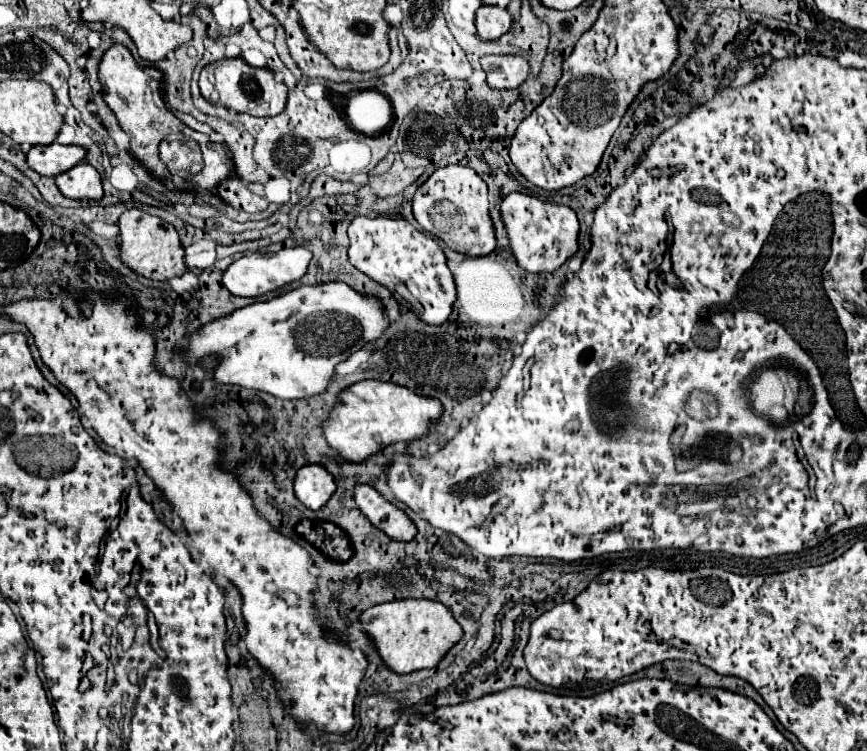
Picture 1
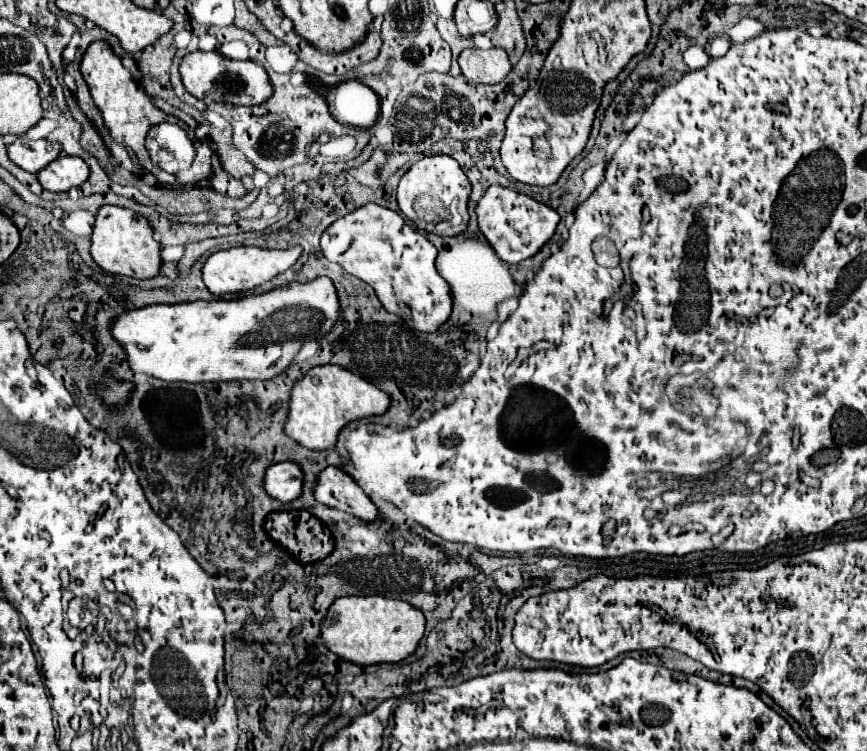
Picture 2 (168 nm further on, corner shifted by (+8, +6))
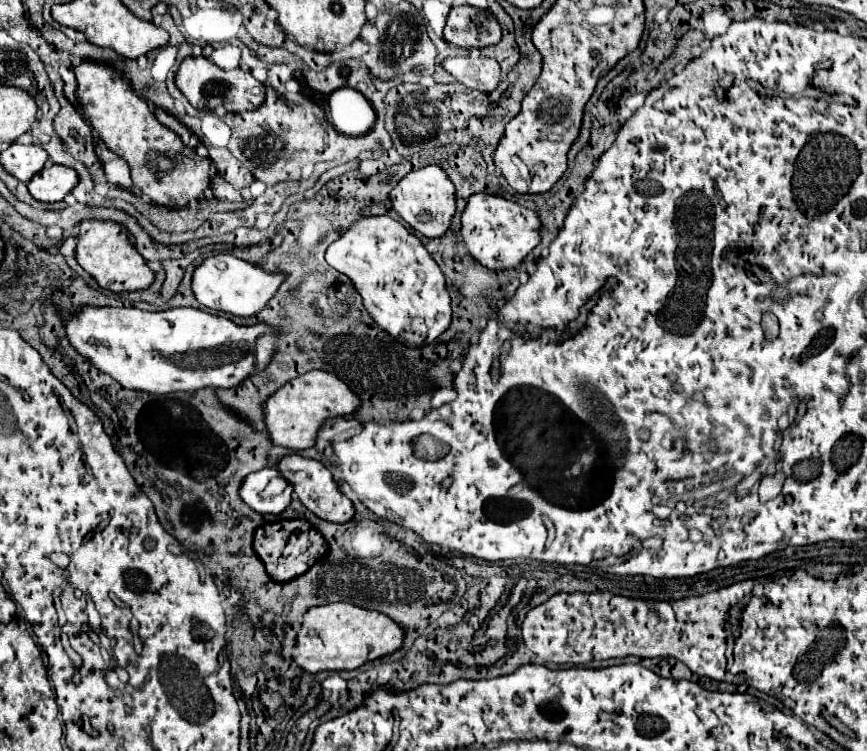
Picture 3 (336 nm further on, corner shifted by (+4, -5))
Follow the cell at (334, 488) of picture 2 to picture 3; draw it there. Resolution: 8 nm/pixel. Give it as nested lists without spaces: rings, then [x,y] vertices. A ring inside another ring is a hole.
[[[293,454],[293,456],[285,456],[277,470],[283,474],[283,478],[293,484],[293,490],[295,494],[299,496],[299,500],[315,514],[319,516],[321,520],[327,520],[327,522],[335,522],[335,524],[345,524],[349,520],[353,520],[355,516],[355,506],[353,502],[341,492],[339,484],[333,480],[333,474],[317,460],[309,460],[309,458],[303,458],[299,454]]]

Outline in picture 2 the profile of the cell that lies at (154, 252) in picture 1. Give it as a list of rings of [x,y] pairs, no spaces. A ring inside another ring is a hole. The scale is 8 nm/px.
[[[103,205],[95,215],[91,233],[91,257],[107,273],[127,275],[135,279],[151,279],[159,273],[161,267],[161,247],[153,239],[149,221],[131,209],[115,205]]]

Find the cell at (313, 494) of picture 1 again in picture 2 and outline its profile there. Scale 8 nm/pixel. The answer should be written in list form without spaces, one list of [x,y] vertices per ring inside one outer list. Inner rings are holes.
[[[275,463],[267,467],[263,475],[263,489],[269,497],[289,503],[301,495],[303,473],[297,463]]]

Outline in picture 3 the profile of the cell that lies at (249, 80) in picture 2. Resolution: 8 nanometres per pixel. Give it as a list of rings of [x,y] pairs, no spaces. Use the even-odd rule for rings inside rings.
[[[203,56],[185,58],[179,64],[179,70],[175,74],[175,84],[185,94],[185,98],[191,102],[191,106],[195,106],[195,108],[215,110],[217,106],[225,106],[227,112],[239,114],[239,112],[255,110],[265,102],[265,84],[255,80],[251,72],[243,72],[241,68],[221,70],[219,66],[215,66],[211,60],[207,60]]]

